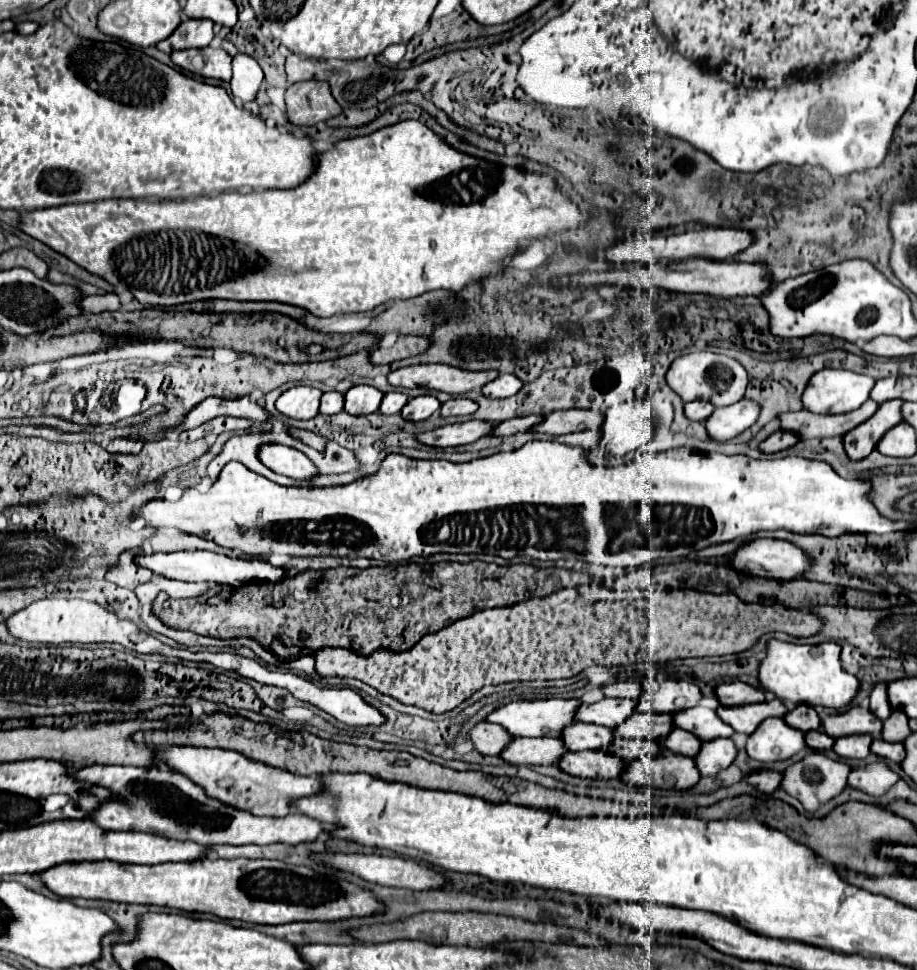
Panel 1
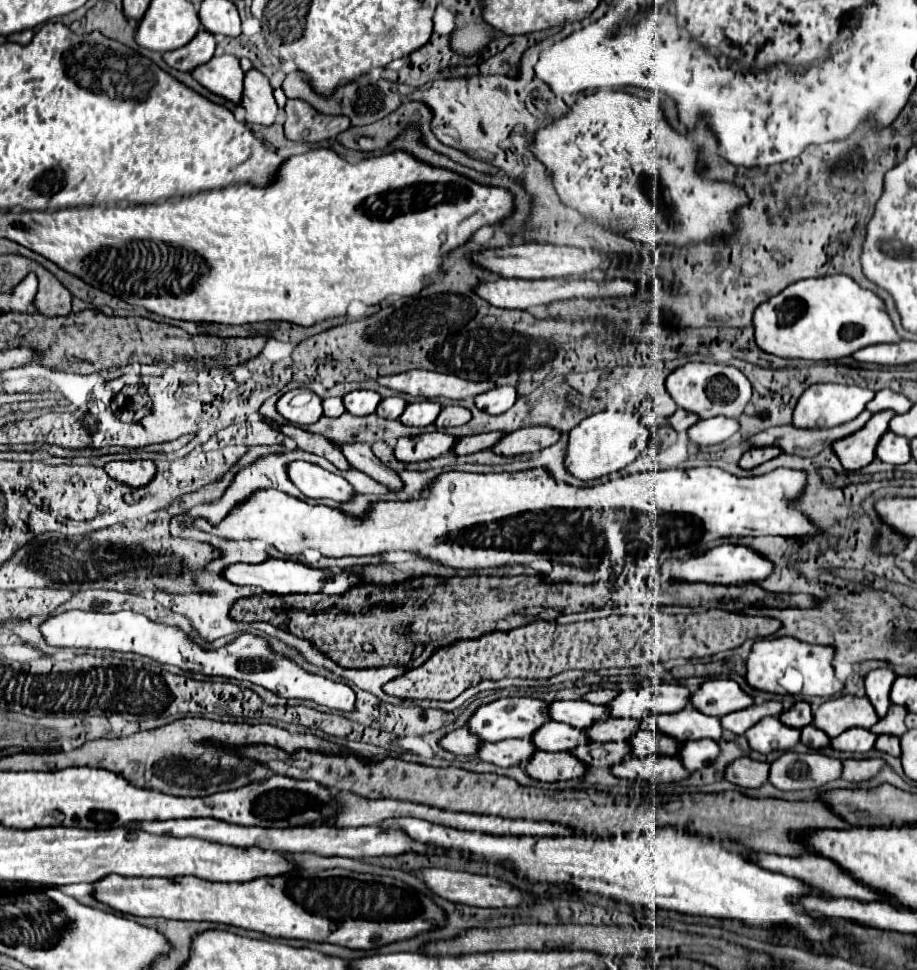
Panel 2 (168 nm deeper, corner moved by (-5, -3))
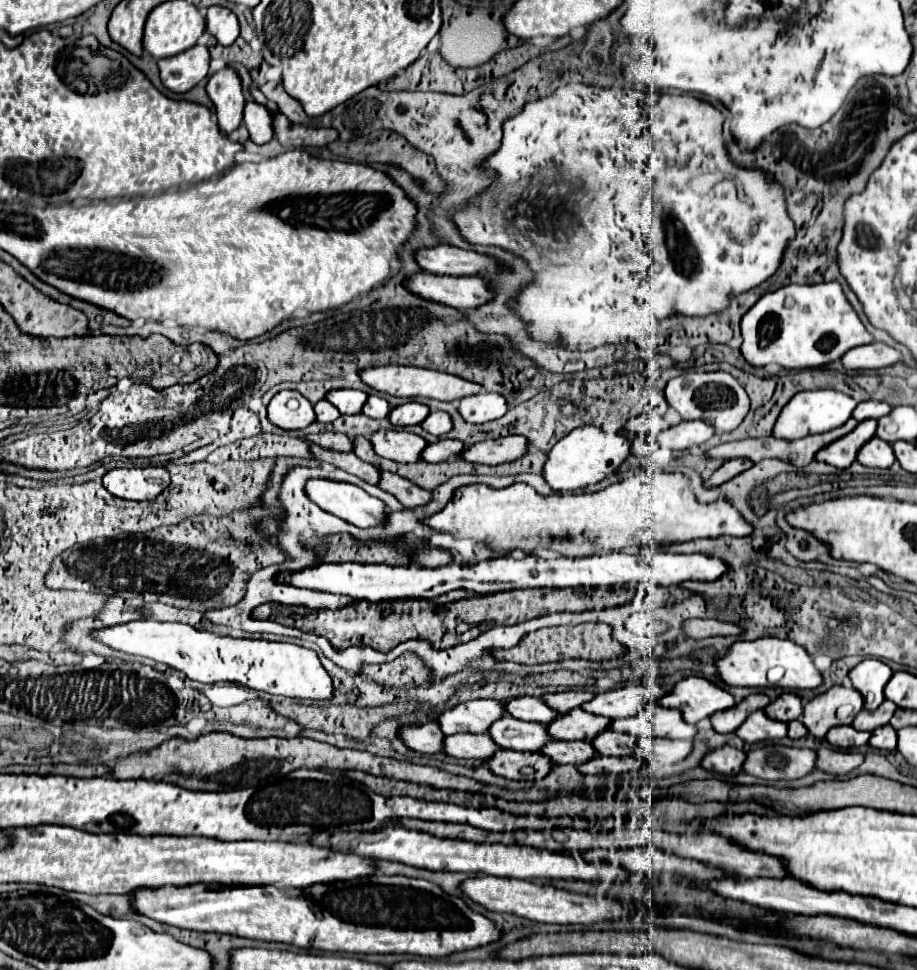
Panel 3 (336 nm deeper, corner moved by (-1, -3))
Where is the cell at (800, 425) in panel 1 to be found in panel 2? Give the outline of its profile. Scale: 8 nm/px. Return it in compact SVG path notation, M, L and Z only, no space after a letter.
M862 411L856 419L846 425L838 425L832 429L794 429L794 425L786 427L770 427L762 433L748 437L752 447L778 447L782 453L798 455L798 457L814 457L822 449L830 447L834 441L844 439L866 425L872 413Z

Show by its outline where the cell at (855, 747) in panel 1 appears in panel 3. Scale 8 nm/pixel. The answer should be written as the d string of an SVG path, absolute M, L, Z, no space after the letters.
M852 725L848 727L834 727L830 729L830 733L826 735L826 741L834 747L842 747L842 749L850 749L850 747L862 747L866 745L870 739L870 733L866 731L858 731Z

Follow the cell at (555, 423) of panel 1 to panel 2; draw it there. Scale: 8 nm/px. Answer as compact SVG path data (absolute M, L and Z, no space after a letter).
M530 427L522 431L514 431L510 435L504 435L492 451L502 457L516 457L524 453L536 453L544 447L554 445L562 435L554 435L554 431L546 431L546 427Z

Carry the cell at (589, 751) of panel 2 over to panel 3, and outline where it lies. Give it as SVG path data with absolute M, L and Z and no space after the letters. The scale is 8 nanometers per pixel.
M550 741L546 743L546 747L542 747L540 753L548 755L556 765L562 765L562 763L582 765L598 755L592 743L588 741Z

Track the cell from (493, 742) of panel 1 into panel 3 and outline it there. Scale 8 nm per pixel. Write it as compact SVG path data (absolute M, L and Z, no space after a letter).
M436 723L408 725L400 729L402 741L418 753L442 753L442 729Z

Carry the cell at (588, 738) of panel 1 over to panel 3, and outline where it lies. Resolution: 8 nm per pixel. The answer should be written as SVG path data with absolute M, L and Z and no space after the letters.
M504 717L496 721L488 729L488 735L502 749L512 749L512 751L540 751L550 741L546 725L526 723L514 717Z

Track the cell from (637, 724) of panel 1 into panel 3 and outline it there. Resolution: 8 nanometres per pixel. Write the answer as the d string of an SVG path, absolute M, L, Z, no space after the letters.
M574 709L566 715L560 715L554 723L548 725L548 733L552 739L582 739L590 741L594 735L600 735L610 727L610 719L586 713L582 709Z

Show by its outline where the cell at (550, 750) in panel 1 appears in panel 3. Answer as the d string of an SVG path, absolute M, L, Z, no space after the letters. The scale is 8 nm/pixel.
M450 735L444 739L444 753L466 759L490 759L500 747L488 735Z

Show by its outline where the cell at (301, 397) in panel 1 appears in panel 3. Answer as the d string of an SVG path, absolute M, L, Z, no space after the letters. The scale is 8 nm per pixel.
M280 391L268 403L268 419L282 429L304 429L316 421L316 413L298 391Z

